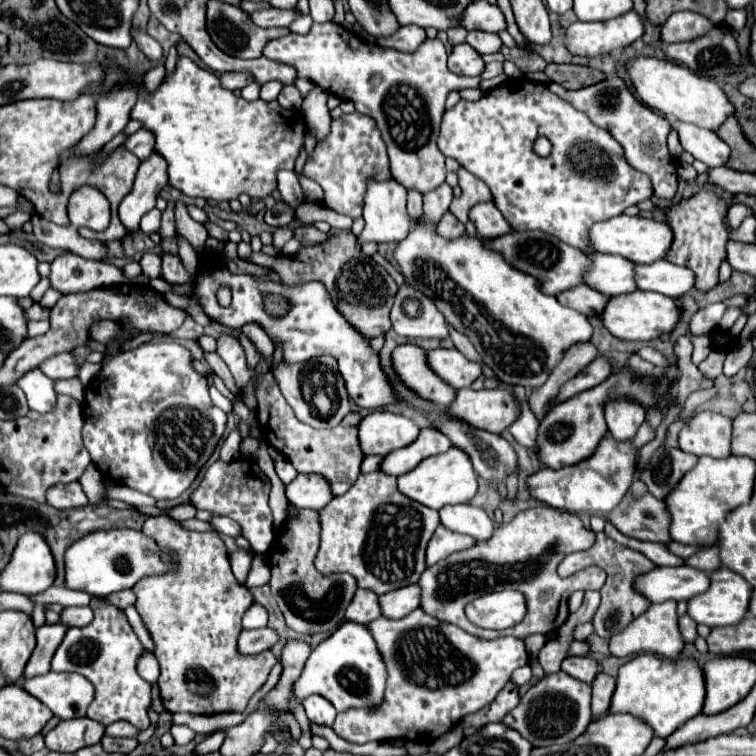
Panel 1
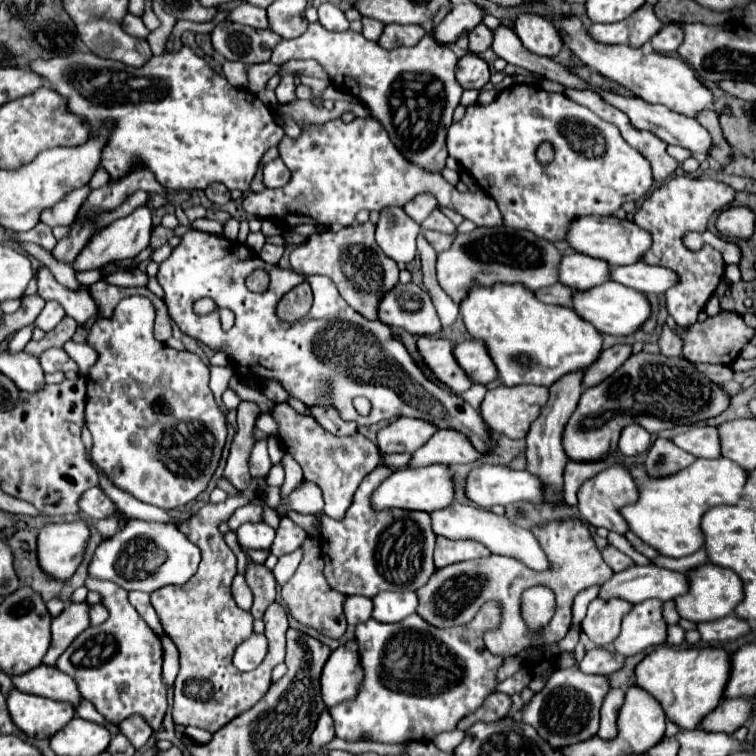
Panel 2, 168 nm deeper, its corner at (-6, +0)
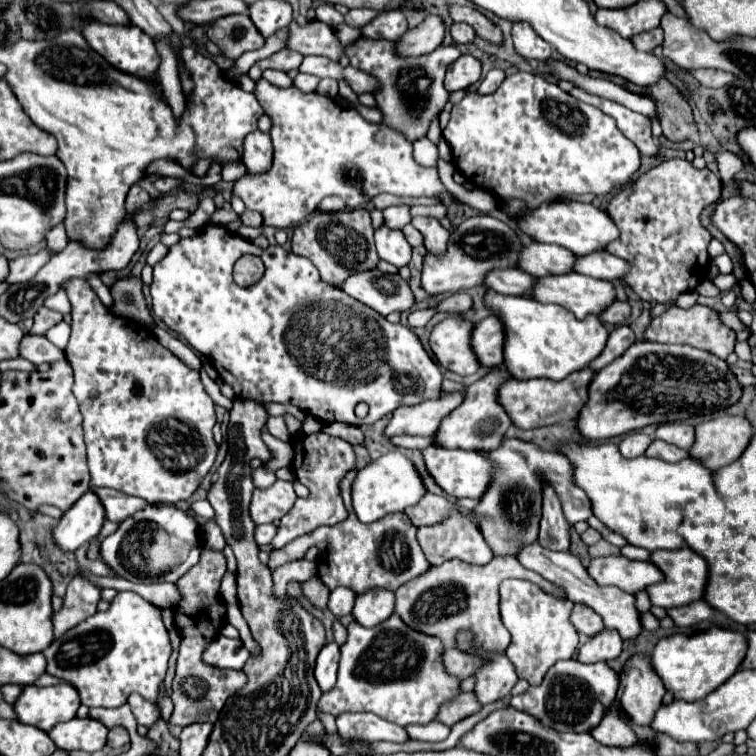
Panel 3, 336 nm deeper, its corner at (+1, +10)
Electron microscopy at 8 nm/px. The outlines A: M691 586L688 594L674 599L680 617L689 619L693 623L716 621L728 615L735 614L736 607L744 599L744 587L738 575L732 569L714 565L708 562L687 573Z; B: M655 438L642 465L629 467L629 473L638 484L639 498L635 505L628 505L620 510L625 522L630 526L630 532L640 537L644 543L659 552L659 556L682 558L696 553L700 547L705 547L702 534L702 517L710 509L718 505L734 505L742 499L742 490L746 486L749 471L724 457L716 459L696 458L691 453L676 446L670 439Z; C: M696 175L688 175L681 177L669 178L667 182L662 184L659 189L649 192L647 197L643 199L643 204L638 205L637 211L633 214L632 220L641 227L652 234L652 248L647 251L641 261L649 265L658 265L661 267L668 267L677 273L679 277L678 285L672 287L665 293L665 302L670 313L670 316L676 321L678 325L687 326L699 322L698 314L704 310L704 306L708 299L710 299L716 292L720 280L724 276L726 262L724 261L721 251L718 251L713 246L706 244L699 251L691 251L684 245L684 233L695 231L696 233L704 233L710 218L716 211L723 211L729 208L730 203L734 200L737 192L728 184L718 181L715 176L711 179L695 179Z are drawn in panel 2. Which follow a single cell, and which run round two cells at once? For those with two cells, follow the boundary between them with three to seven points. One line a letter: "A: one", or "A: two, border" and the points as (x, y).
A: one
B: two, border (697, 458), (682, 470), (678, 470), (666, 477), (649, 477), (644, 472), (644, 466)
C: one

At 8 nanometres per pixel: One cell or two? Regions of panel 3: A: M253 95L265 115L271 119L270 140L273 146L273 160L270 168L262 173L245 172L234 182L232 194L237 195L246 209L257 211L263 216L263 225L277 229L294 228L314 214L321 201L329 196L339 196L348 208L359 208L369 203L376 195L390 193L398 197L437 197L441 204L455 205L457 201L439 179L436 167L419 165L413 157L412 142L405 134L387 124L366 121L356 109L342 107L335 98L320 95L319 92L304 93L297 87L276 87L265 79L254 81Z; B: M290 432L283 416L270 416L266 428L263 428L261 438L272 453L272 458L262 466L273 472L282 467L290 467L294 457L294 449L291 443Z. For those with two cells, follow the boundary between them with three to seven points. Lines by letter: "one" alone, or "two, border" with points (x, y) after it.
A: one
B: two, border (266, 427), (275, 436), (285, 441), (290, 441)

